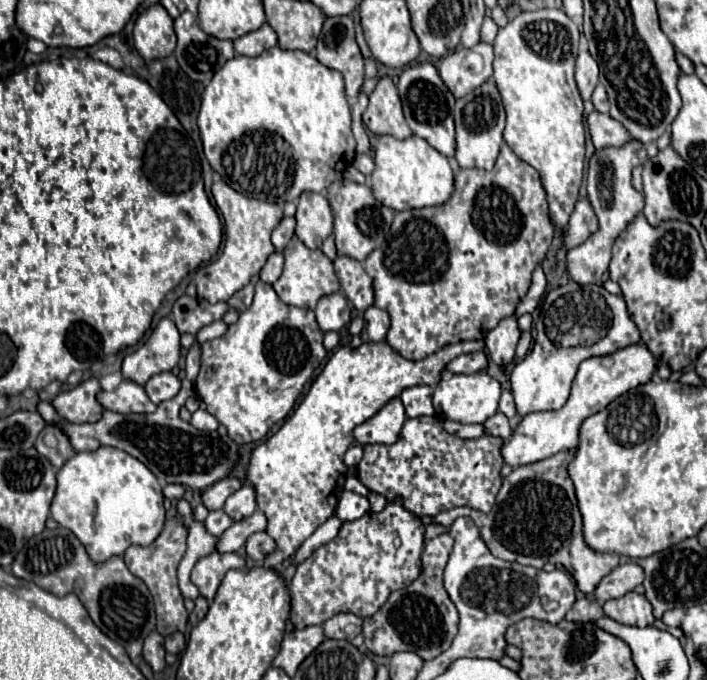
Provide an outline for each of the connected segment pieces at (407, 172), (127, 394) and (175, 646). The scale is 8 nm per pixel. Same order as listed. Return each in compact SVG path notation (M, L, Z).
M380 136L374 150L376 168L372 172L372 192L378 202L392 210L412 210L424 206L444 204L454 190L454 174L448 158L436 152L426 140L410 136L398 140L394 136Z
M122 380L114 392L102 392L98 400L102 400L102 406L106 410L122 412L122 414L128 414L128 412L148 414L156 410L156 404L146 396L144 388L130 380Z
M176 632L174 636L166 638L166 652L180 654L180 652L184 652L184 648L186 648L186 640L184 640L182 632Z

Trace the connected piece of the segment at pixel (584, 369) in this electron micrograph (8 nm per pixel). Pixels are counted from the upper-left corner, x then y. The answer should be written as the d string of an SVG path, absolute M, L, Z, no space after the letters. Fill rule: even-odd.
M630 344L630 346L626 346L626 348L622 348L614 354L584 360L578 368L576 378L574 378L572 394L570 394L568 402L560 410L526 414L520 420L520 424L514 428L512 438L502 448L504 462L516 468L516 466L522 466L522 464L532 464L532 462L550 458L550 456L554 456L562 450L576 448L578 446L578 430L580 430L582 420L604 410L620 394L652 380L652 376L658 370L658 364L660 364L658 360L660 358L652 356L648 346L644 346L644 344Z

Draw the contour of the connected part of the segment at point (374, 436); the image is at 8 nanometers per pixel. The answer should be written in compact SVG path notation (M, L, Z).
M400 398L390 400L386 408L374 414L370 420L354 428L354 438L358 444L394 444L406 422L404 404Z

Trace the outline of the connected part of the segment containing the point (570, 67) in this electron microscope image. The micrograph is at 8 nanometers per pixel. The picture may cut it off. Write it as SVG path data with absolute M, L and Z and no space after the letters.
M536 10L520 12L504 28L500 28L494 40L494 80L500 90L504 110L506 110L506 128L504 140L514 150L518 158L536 168L542 178L542 186L550 204L550 218L558 232L564 234L574 204L578 200L578 190L584 176L584 158L586 158L586 132L584 132L584 102L576 88L574 80L574 62L578 56L578 26L566 16L564 10Z

